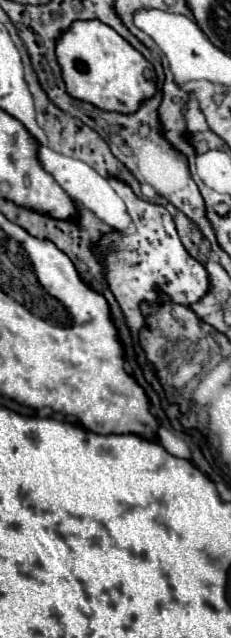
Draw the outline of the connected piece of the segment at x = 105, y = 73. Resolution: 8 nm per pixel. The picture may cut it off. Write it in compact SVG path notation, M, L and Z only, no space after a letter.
M74 21L62 31L56 39L56 59L62 69L66 93L104 111L134 113L140 101L152 97L156 91L156 85L148 83L144 77L148 61L112 27L100 21Z

